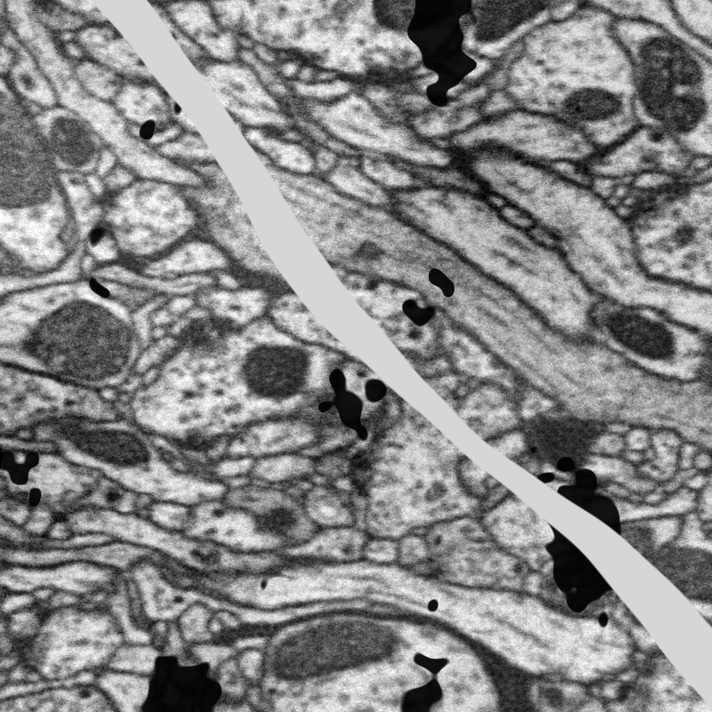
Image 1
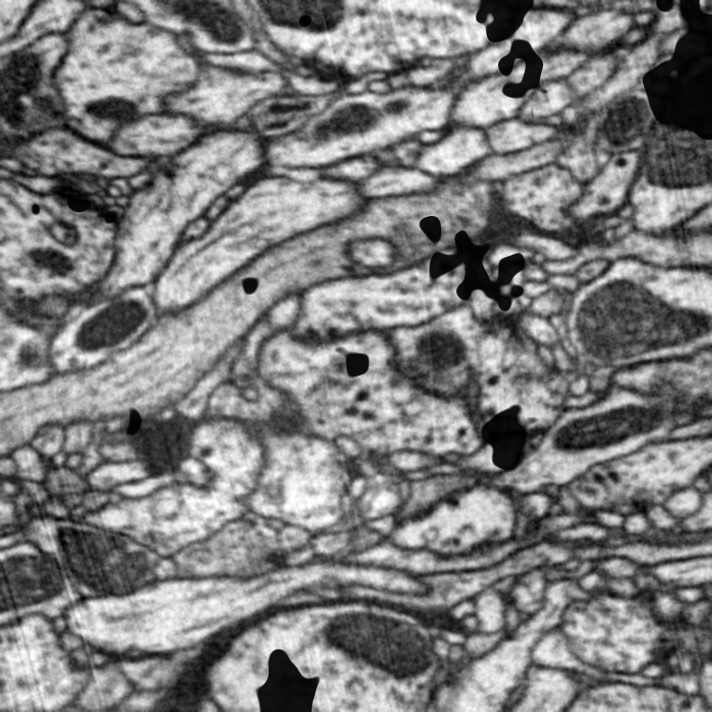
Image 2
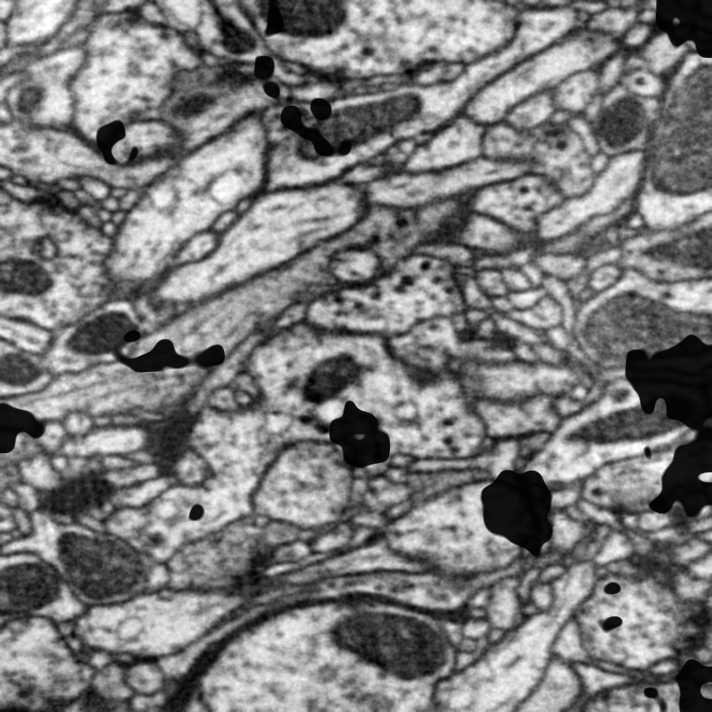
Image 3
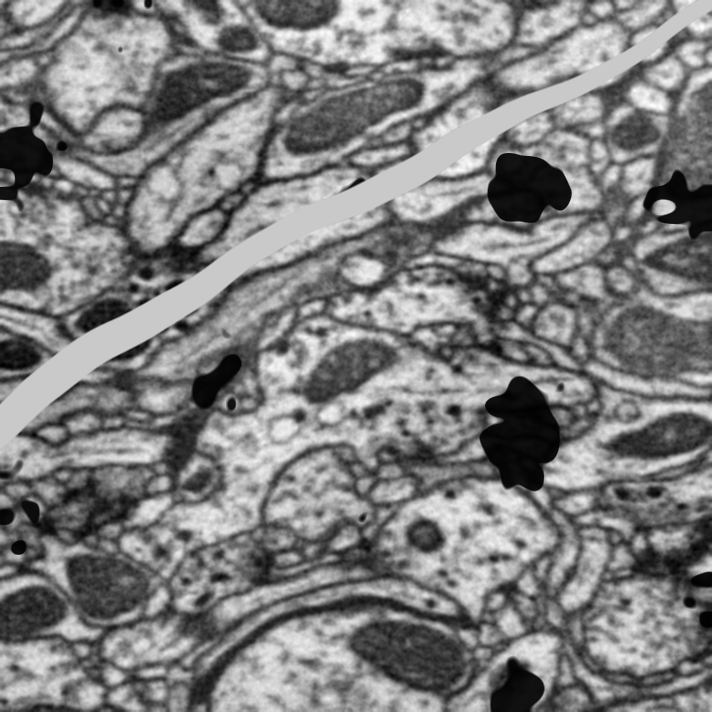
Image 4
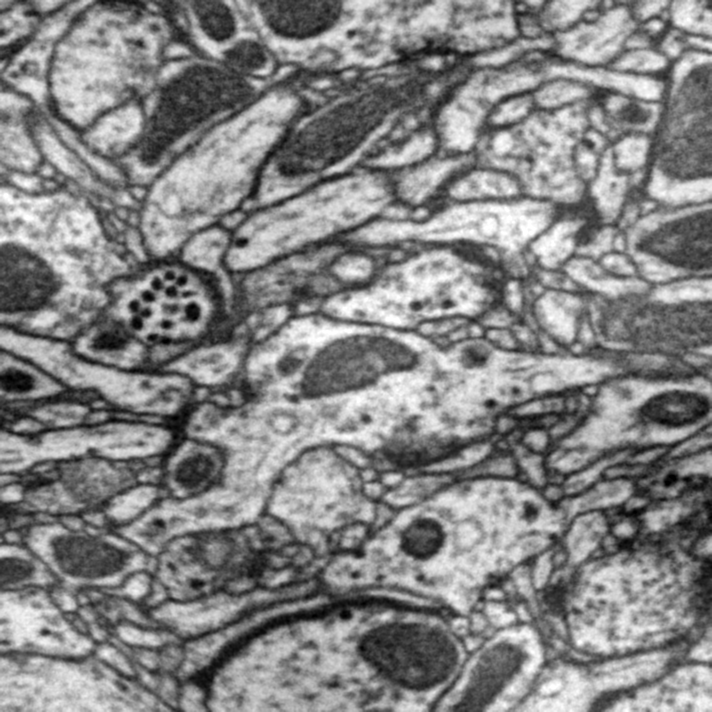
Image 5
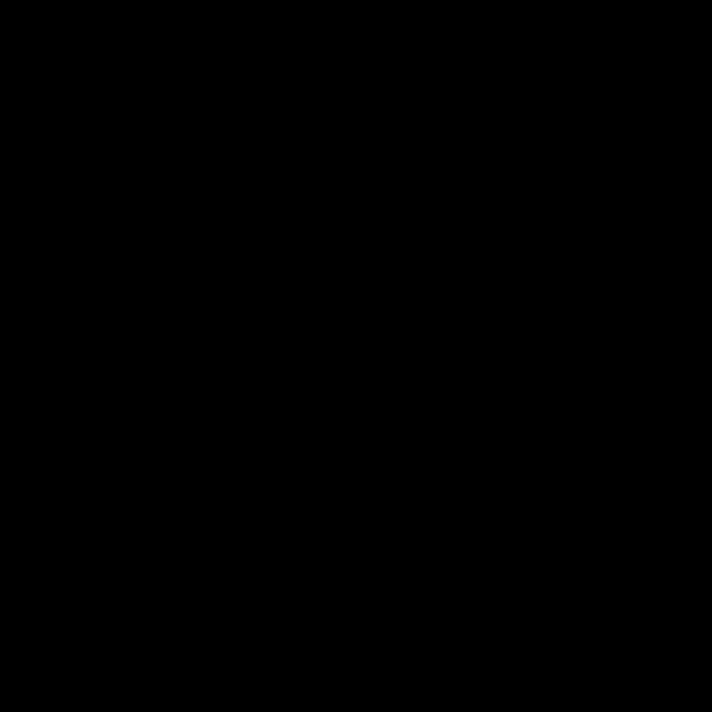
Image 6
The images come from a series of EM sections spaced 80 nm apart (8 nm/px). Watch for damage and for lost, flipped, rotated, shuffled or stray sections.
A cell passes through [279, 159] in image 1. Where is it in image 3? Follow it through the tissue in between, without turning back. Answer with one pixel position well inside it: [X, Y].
[461, 141]

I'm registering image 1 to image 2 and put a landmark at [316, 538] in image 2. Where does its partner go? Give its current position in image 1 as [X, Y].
[392, 543]

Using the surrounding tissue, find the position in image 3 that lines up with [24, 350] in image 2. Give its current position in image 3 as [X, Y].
[8, 362]

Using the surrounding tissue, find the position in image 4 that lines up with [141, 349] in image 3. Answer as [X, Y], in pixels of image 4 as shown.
[155, 357]

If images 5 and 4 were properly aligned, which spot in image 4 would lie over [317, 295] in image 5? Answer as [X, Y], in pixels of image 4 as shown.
[328, 293]

